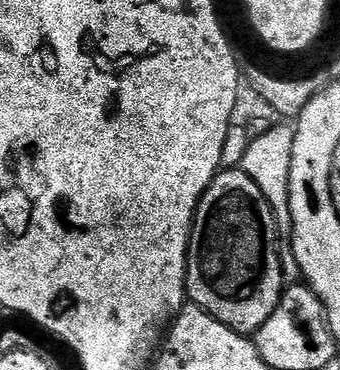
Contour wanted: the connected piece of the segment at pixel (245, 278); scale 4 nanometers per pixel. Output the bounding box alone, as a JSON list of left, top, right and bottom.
[185,168,287,334]

